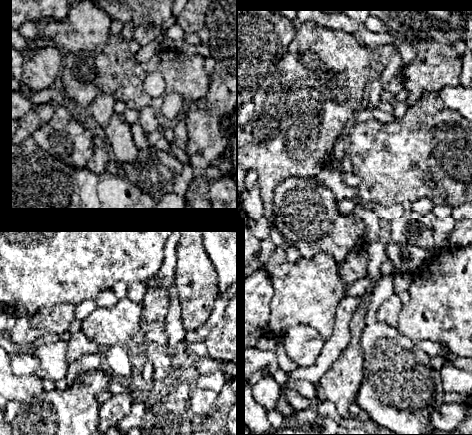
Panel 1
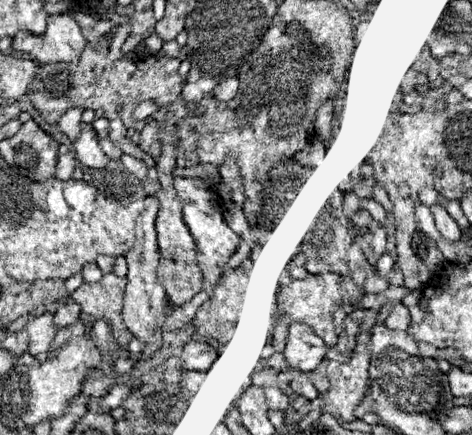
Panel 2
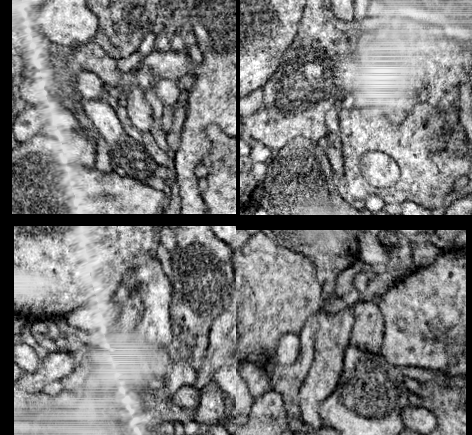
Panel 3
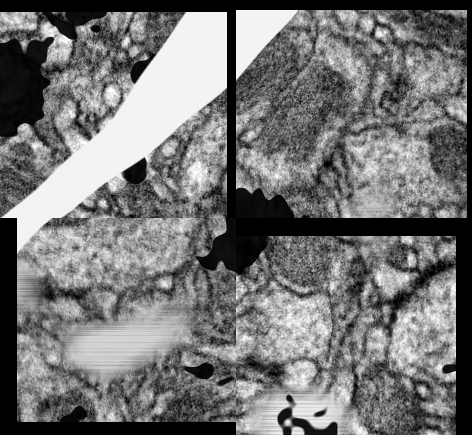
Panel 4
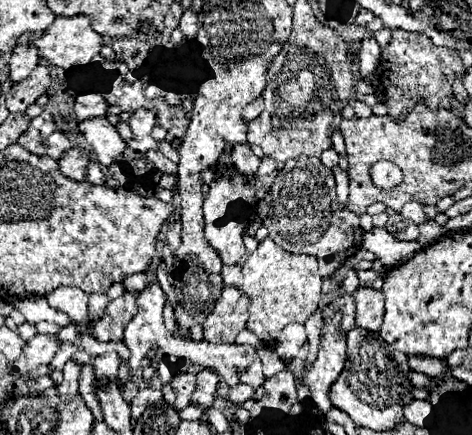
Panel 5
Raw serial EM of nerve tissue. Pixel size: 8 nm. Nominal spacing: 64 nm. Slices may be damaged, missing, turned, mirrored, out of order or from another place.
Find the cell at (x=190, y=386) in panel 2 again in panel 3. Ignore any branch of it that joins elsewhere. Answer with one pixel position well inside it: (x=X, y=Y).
(x=188, y=398)

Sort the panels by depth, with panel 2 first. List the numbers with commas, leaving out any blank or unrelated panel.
2, 1, 4, 5, 3

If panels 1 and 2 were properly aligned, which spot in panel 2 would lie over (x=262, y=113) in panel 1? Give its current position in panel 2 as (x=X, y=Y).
(x=247, y=89)

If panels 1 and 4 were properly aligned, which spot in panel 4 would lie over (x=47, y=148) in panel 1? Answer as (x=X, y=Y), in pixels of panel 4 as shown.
(x=8, y=161)

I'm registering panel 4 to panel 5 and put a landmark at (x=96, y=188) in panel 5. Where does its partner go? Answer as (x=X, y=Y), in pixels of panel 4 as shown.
(x=101, y=216)

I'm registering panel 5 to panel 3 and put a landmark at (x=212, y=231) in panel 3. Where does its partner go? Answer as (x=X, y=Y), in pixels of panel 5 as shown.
(x=208, y=238)

